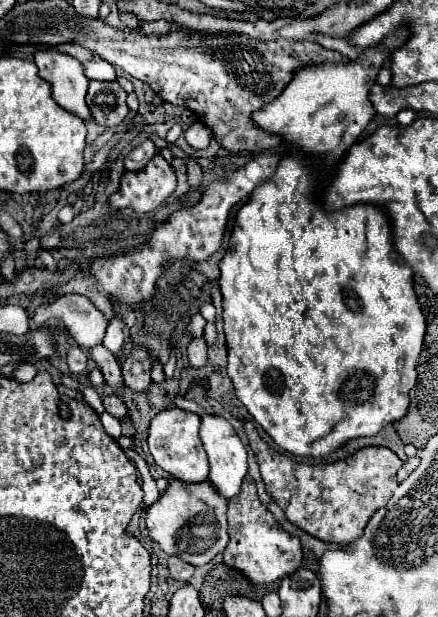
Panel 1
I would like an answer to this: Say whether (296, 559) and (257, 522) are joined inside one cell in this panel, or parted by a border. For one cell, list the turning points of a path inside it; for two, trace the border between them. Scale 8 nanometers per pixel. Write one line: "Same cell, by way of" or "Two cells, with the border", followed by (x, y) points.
Same cell, by way of (296, 553), (275, 538)

